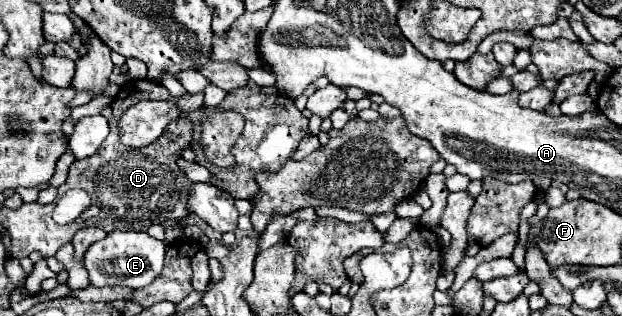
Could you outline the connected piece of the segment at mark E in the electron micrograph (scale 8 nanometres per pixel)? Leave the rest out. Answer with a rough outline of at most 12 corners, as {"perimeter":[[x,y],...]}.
{"perimeter":[[108,232],[84,252],[92,286],[148,286],[164,242]]}

